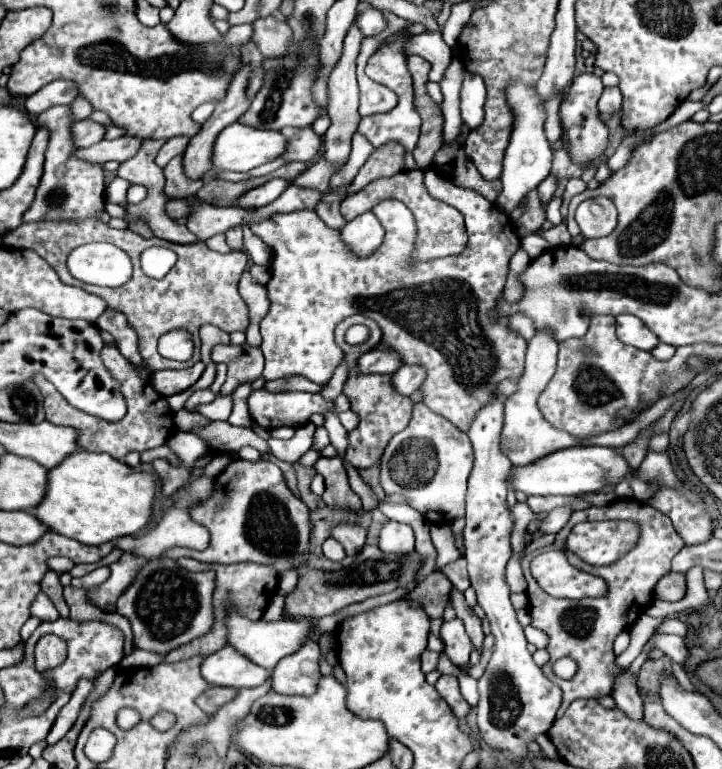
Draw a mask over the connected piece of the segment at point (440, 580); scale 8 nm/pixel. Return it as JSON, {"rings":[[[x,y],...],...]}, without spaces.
{"rings":[[[429,574],[419,586],[415,586],[407,596],[421,602],[429,618],[443,618],[443,610],[449,604],[449,592],[453,584],[445,574]]]}

